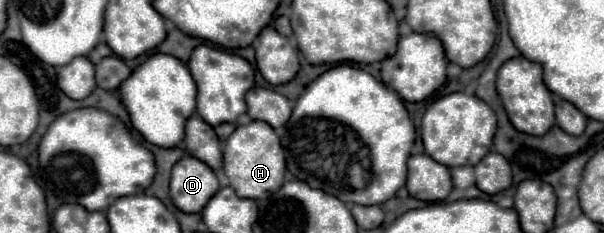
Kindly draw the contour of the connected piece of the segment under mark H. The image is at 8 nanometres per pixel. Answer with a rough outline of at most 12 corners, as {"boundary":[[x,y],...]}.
{"boundary":[[266,122],[238,126],[224,174],[240,198],[284,182],[280,138]]}

